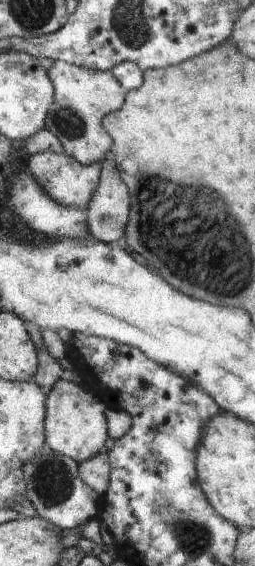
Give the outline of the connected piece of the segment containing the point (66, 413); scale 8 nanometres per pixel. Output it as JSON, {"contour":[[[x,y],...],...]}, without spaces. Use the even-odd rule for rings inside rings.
{"contour":[[[60,378],[49,390],[46,398],[46,444],[54,452],[69,456],[80,463],[92,459],[100,454],[104,448],[108,434],[106,434],[106,418],[104,418],[104,404],[94,394],[82,390],[78,383],[68,382],[68,378]]]}

